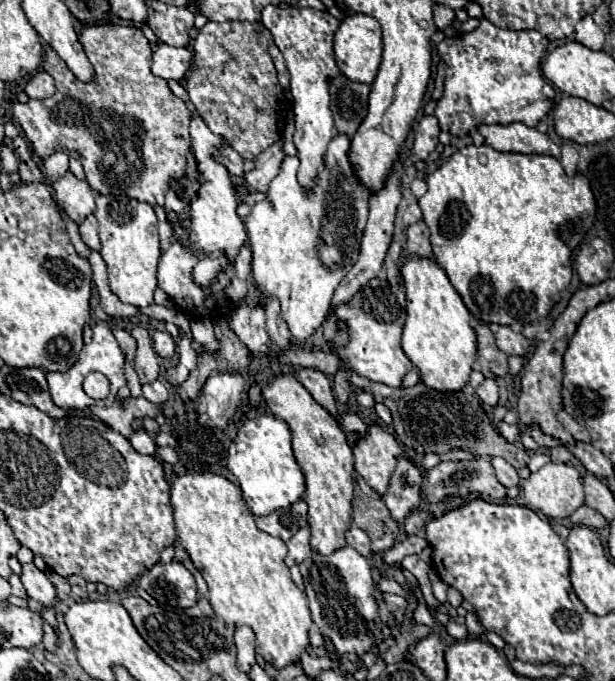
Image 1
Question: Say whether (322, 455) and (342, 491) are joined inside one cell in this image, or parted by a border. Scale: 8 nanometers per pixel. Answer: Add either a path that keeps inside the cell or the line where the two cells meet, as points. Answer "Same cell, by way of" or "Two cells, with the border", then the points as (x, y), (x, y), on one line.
Same cell, by way of (336, 468)

